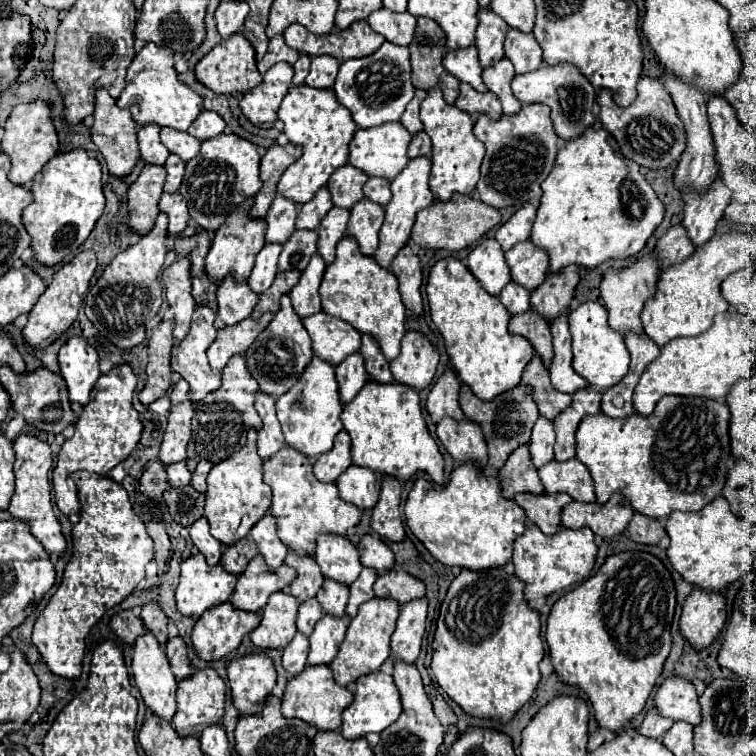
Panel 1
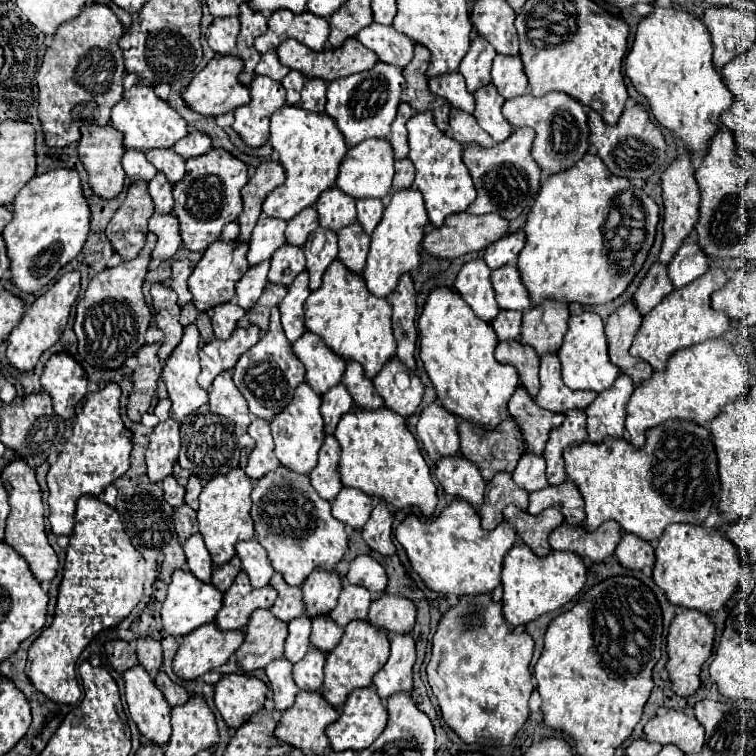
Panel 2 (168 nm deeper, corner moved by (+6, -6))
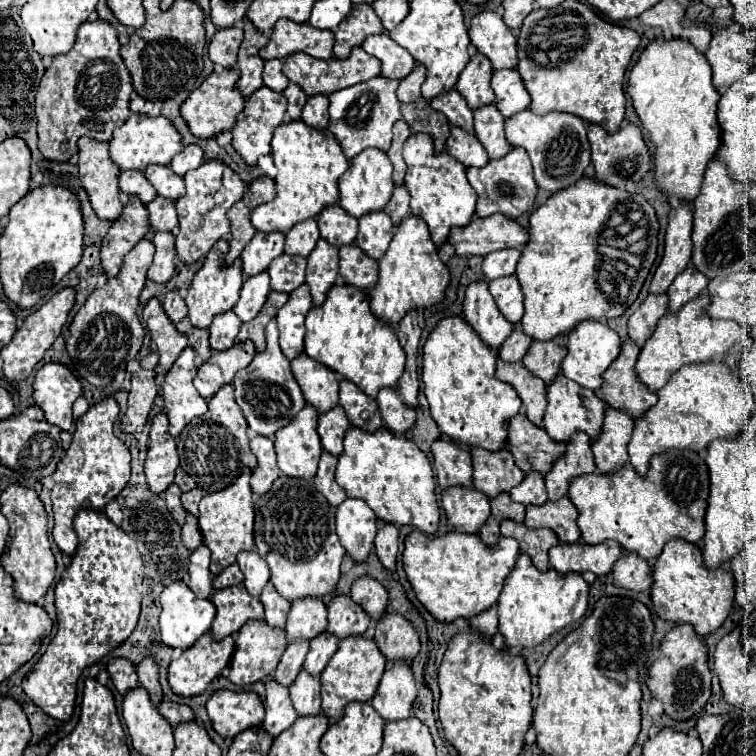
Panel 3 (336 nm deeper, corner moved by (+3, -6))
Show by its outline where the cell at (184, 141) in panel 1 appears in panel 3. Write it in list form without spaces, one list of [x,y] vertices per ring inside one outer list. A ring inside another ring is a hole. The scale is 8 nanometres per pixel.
[[[148,165],[144,173],[148,181],[152,181],[152,185],[156,187],[158,195],[174,201],[184,195],[184,177],[178,177],[170,169],[170,165]]]

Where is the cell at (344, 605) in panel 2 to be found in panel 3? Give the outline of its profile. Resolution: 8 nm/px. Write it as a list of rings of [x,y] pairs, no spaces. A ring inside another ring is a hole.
[[[336,595],[328,603],[328,631],[338,639],[348,635],[362,635],[370,625],[370,615],[362,605],[354,603],[348,595]]]

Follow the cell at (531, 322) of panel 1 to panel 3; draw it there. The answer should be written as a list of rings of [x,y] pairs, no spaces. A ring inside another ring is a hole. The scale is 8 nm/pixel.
[[[502,359],[496,361],[496,377],[500,381],[512,383],[522,399],[522,411],[528,415],[528,419],[536,425],[542,425],[544,417],[544,405],[546,405],[546,383],[532,375],[522,361],[518,363],[506,363]]]

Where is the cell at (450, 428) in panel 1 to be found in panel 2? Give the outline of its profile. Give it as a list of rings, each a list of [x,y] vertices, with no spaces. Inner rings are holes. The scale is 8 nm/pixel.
[[[443,457],[437,463],[435,477],[443,491],[455,499],[467,501],[473,509],[481,507],[485,493],[485,479],[481,477],[475,463],[465,461],[465,457]]]

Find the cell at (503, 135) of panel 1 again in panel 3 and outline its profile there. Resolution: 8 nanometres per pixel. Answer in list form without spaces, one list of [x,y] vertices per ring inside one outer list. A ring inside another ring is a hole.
[[[512,149],[500,159],[488,161],[484,167],[468,167],[468,181],[478,193],[478,203],[476,203],[476,215],[478,217],[488,217],[494,213],[502,213],[510,219],[518,219],[520,215],[528,213],[534,209],[538,185],[534,181],[532,165],[528,161],[528,153],[524,149]]]

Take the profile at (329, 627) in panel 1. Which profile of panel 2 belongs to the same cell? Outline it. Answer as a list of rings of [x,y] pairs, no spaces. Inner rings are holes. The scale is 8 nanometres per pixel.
[[[309,649],[301,663],[293,667],[293,681],[301,691],[319,691],[323,685],[323,665],[325,653],[319,649]]]

